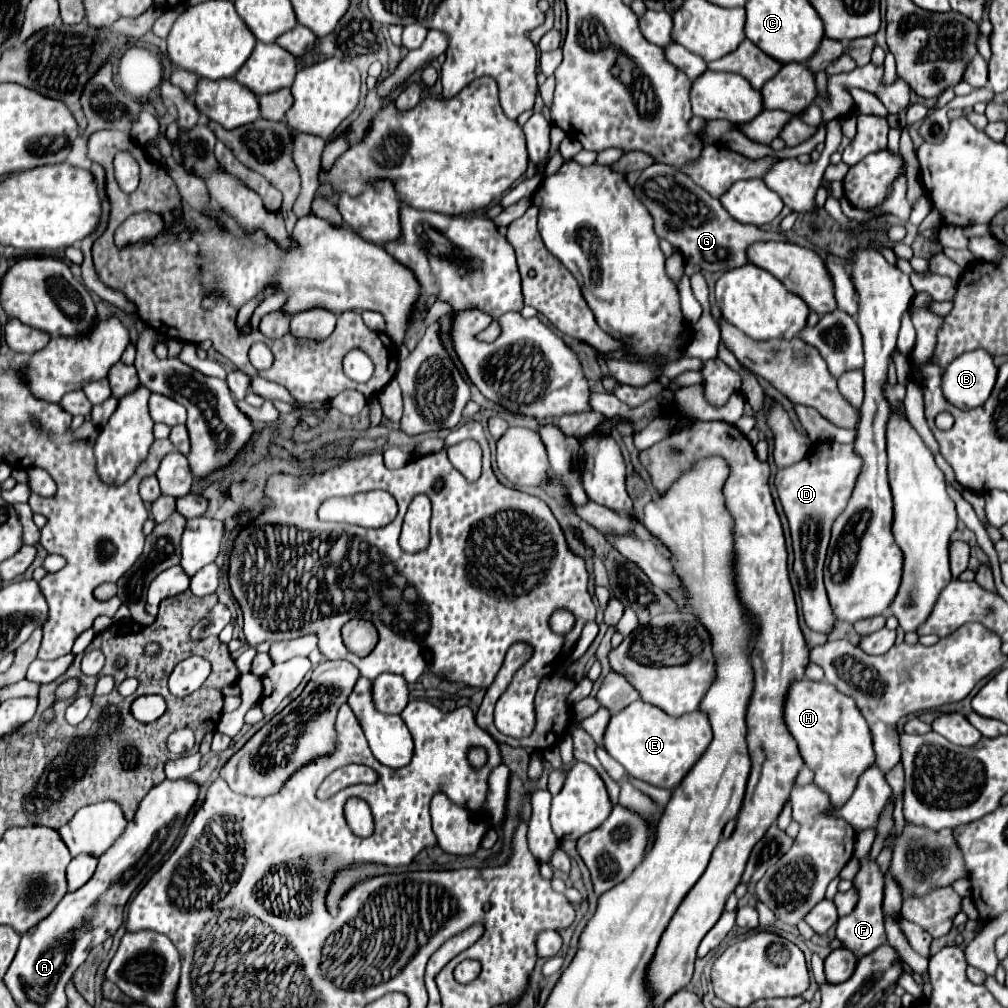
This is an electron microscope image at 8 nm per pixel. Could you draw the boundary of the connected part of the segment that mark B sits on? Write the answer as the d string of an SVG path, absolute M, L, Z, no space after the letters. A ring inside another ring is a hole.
M972 350L948 364L942 378L942 390L946 400L956 408L978 408L988 400L996 376L998 366L994 364L994 356L986 354L986 350Z

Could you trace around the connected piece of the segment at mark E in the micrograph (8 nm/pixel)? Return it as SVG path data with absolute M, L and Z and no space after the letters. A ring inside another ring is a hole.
M636 700L610 718L604 736L604 748L626 768L628 776L644 780L658 788L674 790L706 752L710 740L712 730L708 714L704 714L702 710L674 718L648 702Z

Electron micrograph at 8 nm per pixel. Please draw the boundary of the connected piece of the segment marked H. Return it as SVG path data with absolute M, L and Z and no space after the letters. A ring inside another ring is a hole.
M796 680L790 684L788 694L784 698L784 722L790 734L794 736L798 750L804 758L804 764L814 772L814 784L824 790L830 798L830 806L834 810L840 810L848 798L854 792L858 776L874 764L874 750L872 750L872 736L868 730L868 724L864 716L860 714L854 698L840 694L836 686L824 684L824 682L806 682L806 680Z

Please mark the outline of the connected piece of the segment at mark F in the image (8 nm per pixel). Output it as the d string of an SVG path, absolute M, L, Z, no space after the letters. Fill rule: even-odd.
M864 858L860 872L854 878L854 886L858 888L860 900L856 908L848 914L842 916L836 924L836 938L844 942L844 948L852 950L856 958L862 958L870 952L874 952L878 946L886 944L886 934L884 934L884 918L882 918L882 888L884 888L884 874L878 870L878 864Z

